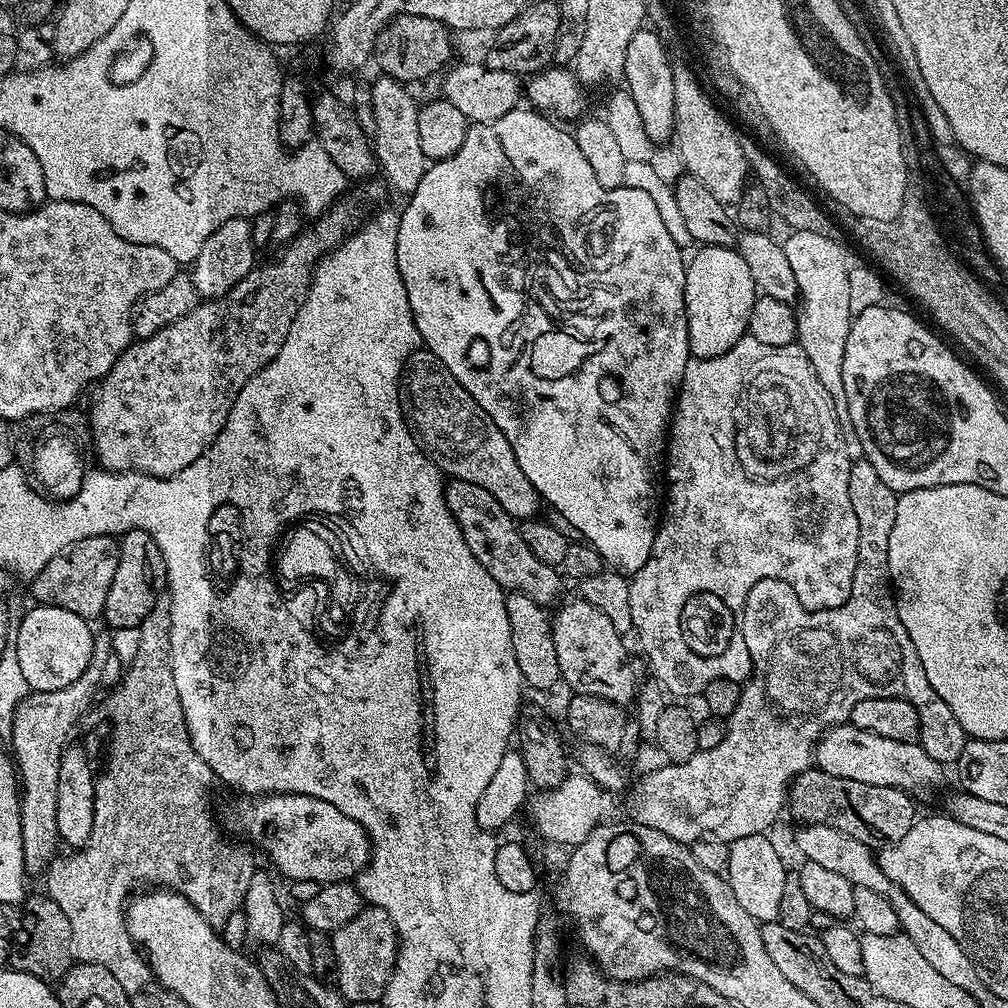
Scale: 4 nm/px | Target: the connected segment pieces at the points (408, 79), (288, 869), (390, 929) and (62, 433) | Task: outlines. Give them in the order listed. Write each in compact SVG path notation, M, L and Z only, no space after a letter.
M395 16L378 34L374 64L380 67L379 71L383 75L394 78L405 86L412 86L415 80L426 79L451 58L452 36L450 29L434 18Z
M297 792L236 799L240 800L224 808L223 831L243 838L249 845L257 844L289 881L309 880L322 886L348 882L359 876L372 858L368 831L342 814L338 806L330 806L328 800Z
M375 906L365 907L346 926L331 933L336 959L334 984L349 1005L358 1002L383 1001L390 974L396 965L396 931L386 910Z
M61 410L59 412L41 412L39 416L28 416L24 420L17 420L11 425L12 429L12 455L15 463L20 465L23 470L25 477L34 485L37 492L41 496L47 496L48 499L58 500L69 500L74 494L78 494L78 490L82 486L84 477L88 475L90 471L90 465L88 465L88 452L90 456L90 449L92 448L92 430L88 426L85 413L82 411L76 412L77 410Z

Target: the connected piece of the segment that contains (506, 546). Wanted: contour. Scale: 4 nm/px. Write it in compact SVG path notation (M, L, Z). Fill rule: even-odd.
M452 478L447 481L444 497L446 508L452 511L453 518L466 538L466 546L470 546L474 558L486 566L494 582L498 582L508 592L526 594L526 598L534 598L534 602L539 604L552 606L557 603L561 573L553 565L538 562L538 558L534 558L530 546L526 546L522 538L517 521L506 514L506 510L502 510L502 505L498 503L498 498L494 498L494 494L482 490L482 486L474 486L474 482Z

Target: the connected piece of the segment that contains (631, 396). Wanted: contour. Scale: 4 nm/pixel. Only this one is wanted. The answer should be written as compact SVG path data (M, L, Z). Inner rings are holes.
M517 106L510 109L508 113L502 115L502 118L489 124L473 123L466 134L466 142L462 142L462 146L458 146L456 153L450 158L429 163L422 182L418 182L418 190L414 190L407 197L408 205L405 206L404 212L399 213L400 225L396 243L398 270L402 274L402 282L406 286L406 298L410 298L410 310L423 347L427 351L433 352L444 363L446 370L450 370L450 374L454 374L454 378L458 378L458 382L462 382L462 386L471 394L474 402L478 402L478 406L482 406L482 410L486 410L486 414L495 422L498 430L502 430L502 434L506 434L506 442L510 442L510 450L514 450L514 458L518 458L518 466L522 470L522 474L526 474L526 478L530 478L541 501L545 505L552 504L553 510L574 531L581 532L584 535L581 537L587 543L593 544L598 550L598 554L602 554L605 565L611 566L621 574L635 574L638 570L642 570L642 566L646 566L646 562L650 559L650 550L656 541L656 529L662 516L662 465L666 460L666 445L672 423L674 401L677 392L680 391L682 374L690 359L688 315L684 305L686 256L682 249L676 245L674 238L670 238L670 230L666 230L665 224L662 223L662 214L658 214L658 206L654 206L654 198L650 198L650 194L646 194L642 190L623 186L618 188L602 186L602 182L598 182L598 177L594 174L593 167L586 162L585 155L578 148L573 133L569 129L559 128L559 126L564 127L545 113L537 112L528 106Z

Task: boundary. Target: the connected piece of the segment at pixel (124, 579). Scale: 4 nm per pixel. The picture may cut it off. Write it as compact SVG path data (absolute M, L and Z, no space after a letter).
M131 528L118 540L120 553L118 554L118 570L114 570L114 582L110 582L110 594L106 594L106 606L102 613L102 620L109 624L109 629L122 627L140 627L140 623L154 610L154 606L165 591L166 562L162 562L162 552L142 530Z

